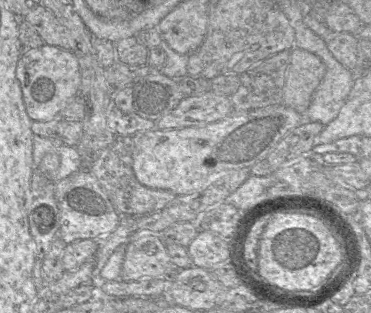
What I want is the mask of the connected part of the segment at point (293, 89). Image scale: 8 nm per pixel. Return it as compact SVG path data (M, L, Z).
M291 49L283 88L283 104L306 115L312 95L325 73L326 65L319 56L304 49Z

